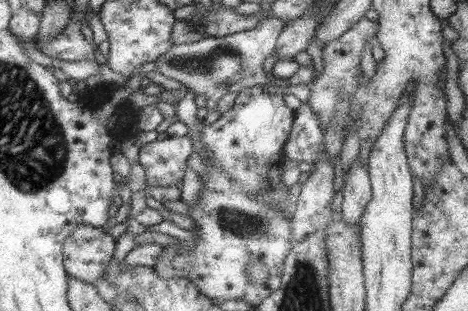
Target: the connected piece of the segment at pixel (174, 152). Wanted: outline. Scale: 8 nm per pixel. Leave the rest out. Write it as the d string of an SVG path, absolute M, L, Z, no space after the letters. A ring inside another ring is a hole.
M187 135L143 144L139 150L139 162L145 168L146 184L167 187L182 184L187 161L193 152L193 141Z

